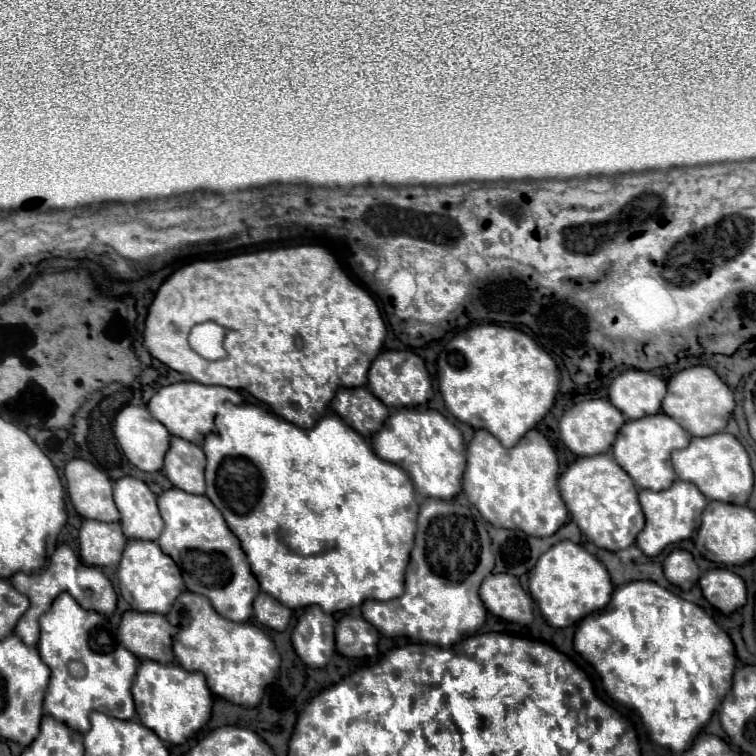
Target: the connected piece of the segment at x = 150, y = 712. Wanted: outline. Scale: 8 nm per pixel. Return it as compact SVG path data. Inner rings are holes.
M142 660L132 684L132 696L140 722L154 730L160 740L170 744L184 744L210 720L212 692L208 690L204 676L200 672L188 672L178 664Z

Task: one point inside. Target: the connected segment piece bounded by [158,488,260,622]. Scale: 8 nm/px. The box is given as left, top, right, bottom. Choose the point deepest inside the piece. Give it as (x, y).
(196, 537)

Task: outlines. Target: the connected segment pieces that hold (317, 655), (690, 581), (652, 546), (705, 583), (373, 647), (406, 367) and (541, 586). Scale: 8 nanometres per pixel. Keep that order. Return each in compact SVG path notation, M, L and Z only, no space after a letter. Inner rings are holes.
M310 606L292 632L292 644L302 662L322 668L334 654L334 618L318 606Z
M674 550L664 560L664 574L672 584L676 584L680 588L692 588L694 584L698 584L700 568L696 566L690 552Z
M676 480L668 490L662 490L662 492L640 490L638 498L646 516L646 526L638 534L636 544L646 556L658 556L666 546L692 538L696 524L700 520L700 514L708 504L702 492L692 482L684 482L684 480Z
M726 568L708 570L700 578L700 588L704 592L704 598L724 614L730 614L746 604L744 580Z
M342 616L336 624L336 648L348 658L366 658L378 654L378 632L364 618Z
M398 350L382 352L370 366L368 388L388 408L420 406L420 404L426 404L432 396L432 384L430 384L430 376L424 366L424 360L420 356L416 356L414 352L398 352Z
M570 540L554 544L548 552L540 556L536 568L530 572L530 594L546 622L554 628L572 626L582 620L582 616L606 608L612 590L614 588L604 564Z

